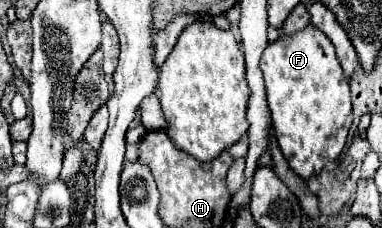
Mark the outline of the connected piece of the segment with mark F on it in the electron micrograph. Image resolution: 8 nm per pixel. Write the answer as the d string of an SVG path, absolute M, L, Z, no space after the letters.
M313 24L305 26L305 30L301 30L297 34L289 34L289 36L283 34L277 42L273 42L265 48L263 58L261 58L261 72L265 78L273 132L279 142L279 148L281 148L285 160L289 162L289 166L303 180L309 180L311 176L317 176L327 162L333 162L339 158L339 154L345 148L347 134L349 134L349 128L353 122L349 82L343 76L343 70L341 70L335 50L333 50L333 44Z

